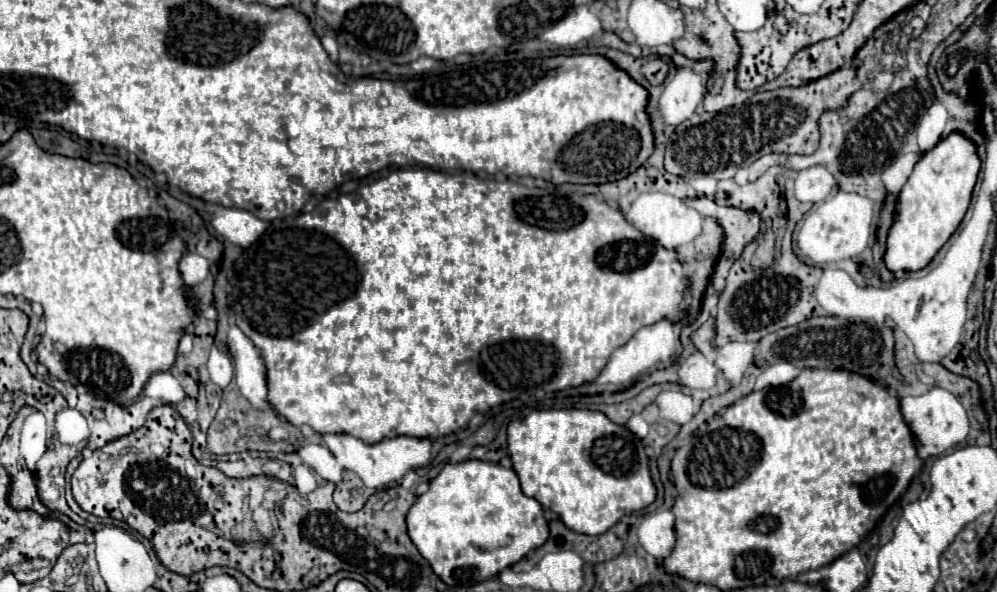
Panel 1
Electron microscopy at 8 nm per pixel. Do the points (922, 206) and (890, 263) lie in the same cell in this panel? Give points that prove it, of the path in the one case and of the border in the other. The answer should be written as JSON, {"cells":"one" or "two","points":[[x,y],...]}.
{"cells":"one","points":[[898,251]]}

